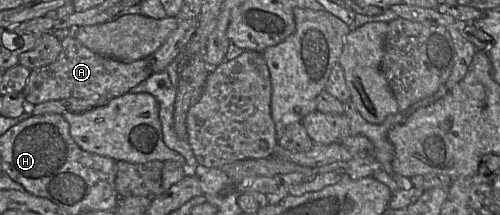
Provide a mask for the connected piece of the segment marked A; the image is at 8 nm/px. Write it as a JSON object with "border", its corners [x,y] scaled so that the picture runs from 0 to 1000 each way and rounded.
{"border":[[[144,163],[128,172],[122,200],[124,233],[112,284],[60,335],[46,437],[62,493],[134,456],[212,451],[220,460],[258,428],[262,409],[278,395],[304,344],[300,270],[246,288],[210,265],[176,228]]]}

